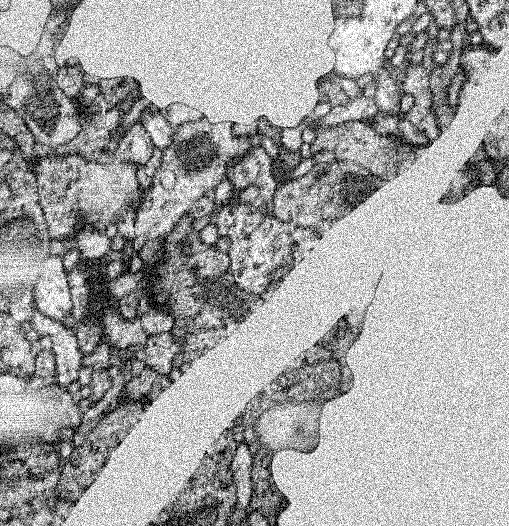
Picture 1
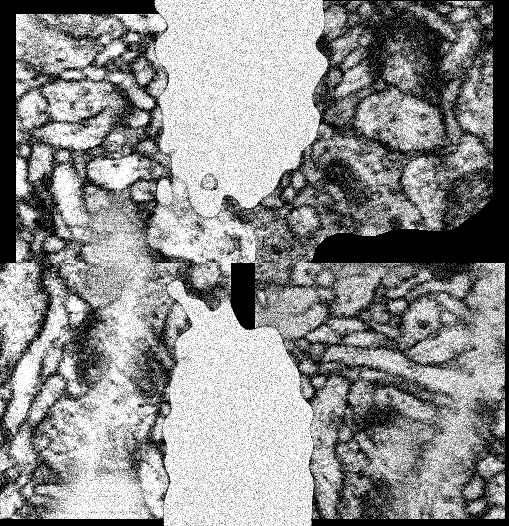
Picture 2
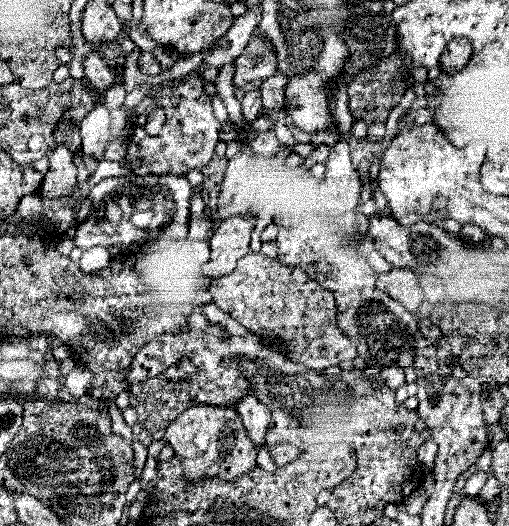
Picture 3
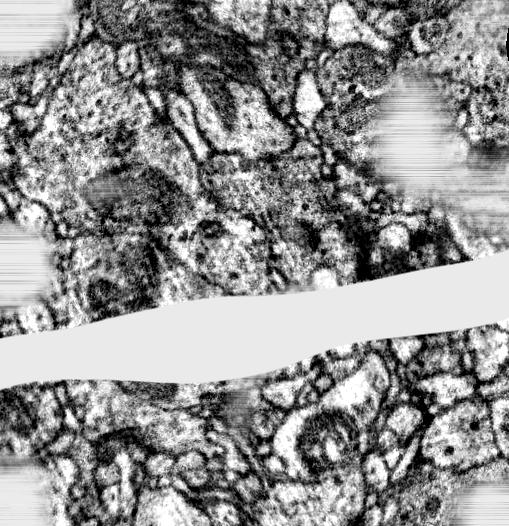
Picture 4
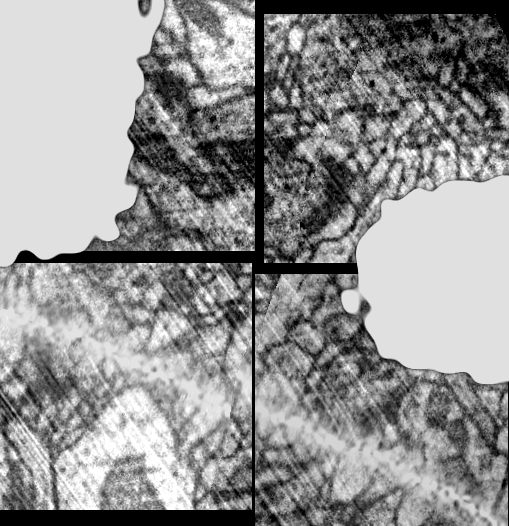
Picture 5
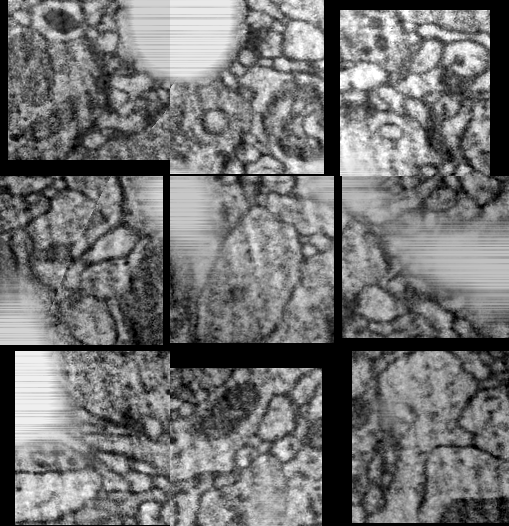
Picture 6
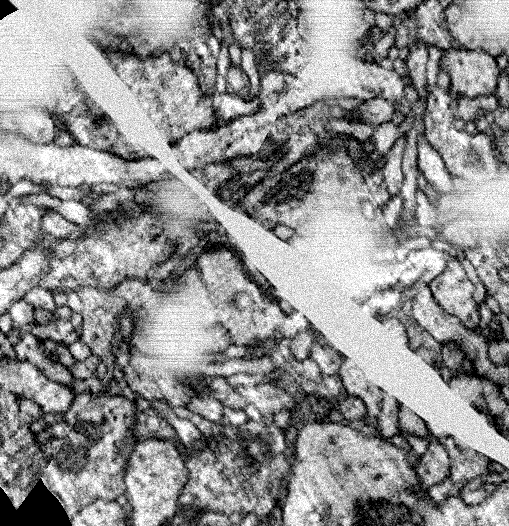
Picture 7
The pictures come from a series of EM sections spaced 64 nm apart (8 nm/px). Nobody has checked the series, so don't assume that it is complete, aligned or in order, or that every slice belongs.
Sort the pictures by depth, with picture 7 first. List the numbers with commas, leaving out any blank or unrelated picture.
7, 2, 5, 1, 4, 6, 3

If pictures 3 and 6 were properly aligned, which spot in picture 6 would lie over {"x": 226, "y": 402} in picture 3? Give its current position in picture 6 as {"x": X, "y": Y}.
{"x": 131, "y": 207}

